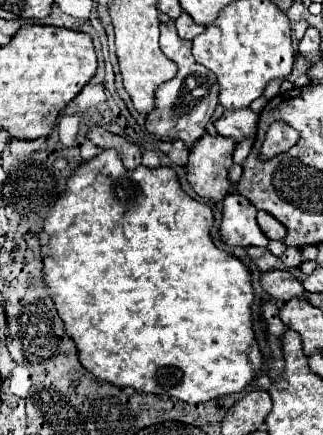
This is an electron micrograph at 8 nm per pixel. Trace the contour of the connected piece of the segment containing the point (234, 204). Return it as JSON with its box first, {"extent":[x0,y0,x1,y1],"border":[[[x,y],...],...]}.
{"extent":[218,193,268,247],"border":[[[238,193],[222,201],[222,223],[218,237],[232,247],[266,247],[268,239],[256,223],[256,207]]]}

